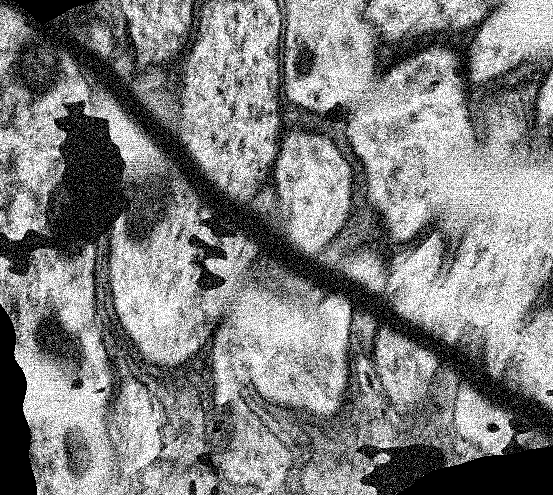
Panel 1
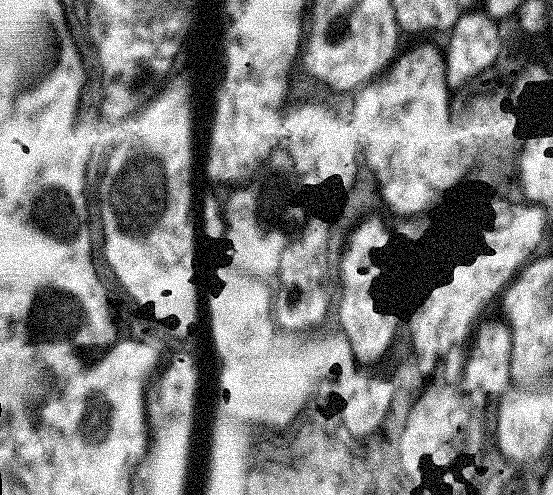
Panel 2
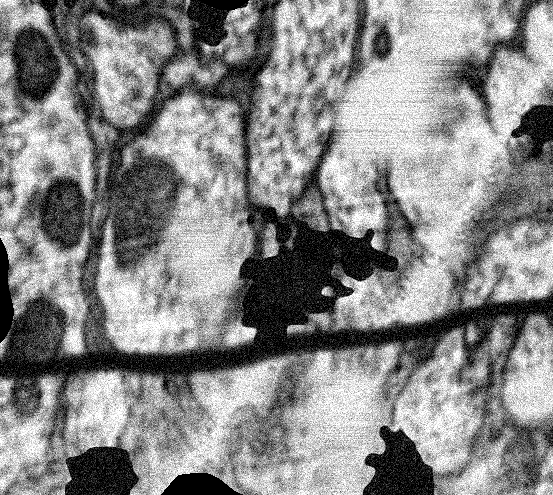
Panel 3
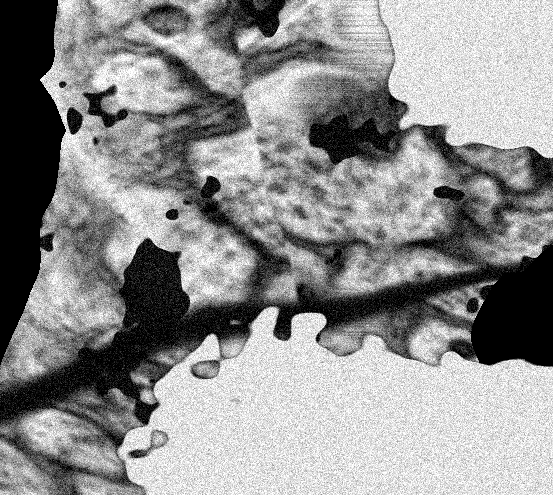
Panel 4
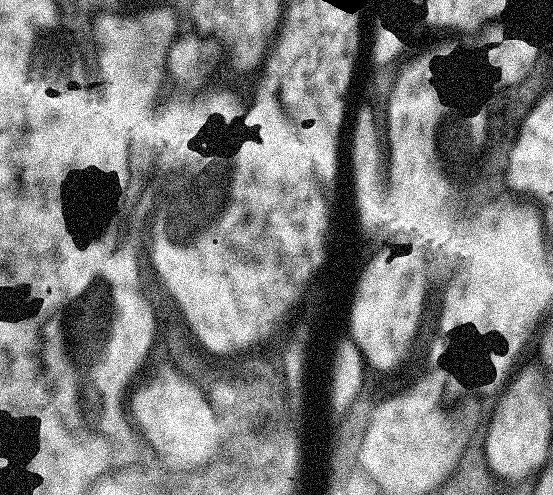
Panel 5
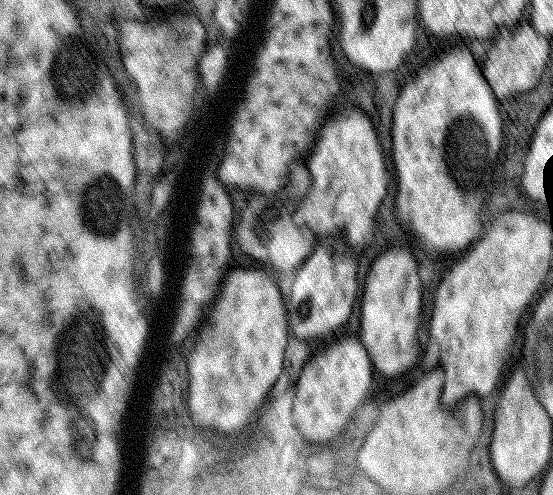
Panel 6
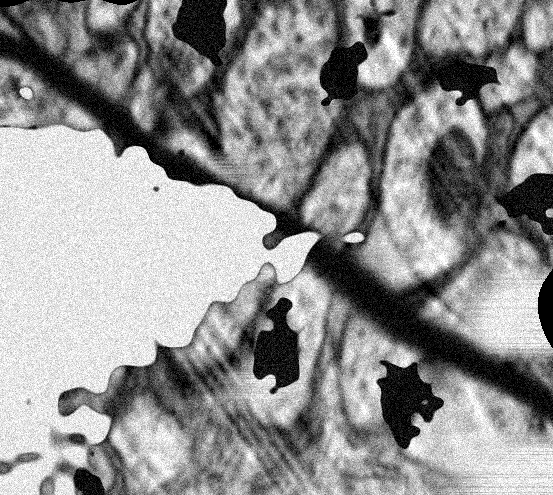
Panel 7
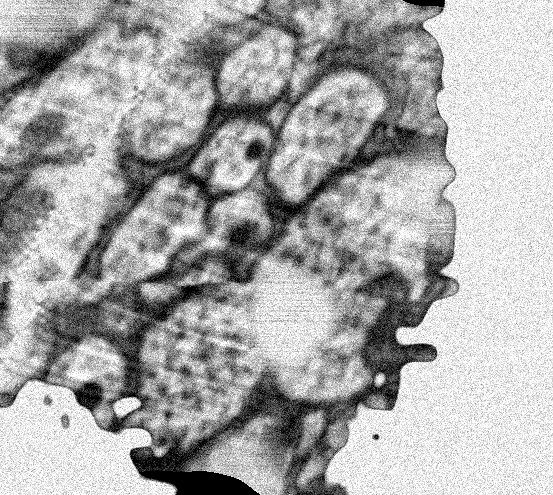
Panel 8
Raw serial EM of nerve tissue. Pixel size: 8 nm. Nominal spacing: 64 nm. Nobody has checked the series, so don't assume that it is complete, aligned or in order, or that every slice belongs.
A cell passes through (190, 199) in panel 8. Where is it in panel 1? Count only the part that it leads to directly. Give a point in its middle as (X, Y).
(315, 186)

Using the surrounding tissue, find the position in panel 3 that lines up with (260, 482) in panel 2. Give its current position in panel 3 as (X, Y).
(244, 463)

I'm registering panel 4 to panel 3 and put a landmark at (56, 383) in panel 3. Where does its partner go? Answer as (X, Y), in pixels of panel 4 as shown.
(171, 50)

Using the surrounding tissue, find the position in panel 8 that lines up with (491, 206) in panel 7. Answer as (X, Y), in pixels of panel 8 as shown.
(0, 187)

